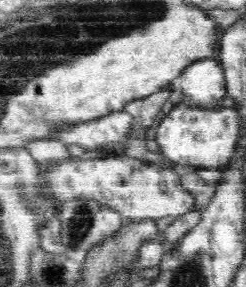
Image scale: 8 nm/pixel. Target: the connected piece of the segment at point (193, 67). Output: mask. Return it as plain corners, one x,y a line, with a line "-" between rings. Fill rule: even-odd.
211,57
196,60
190,66
187,66
182,74
177,78
178,88
183,92
183,98
179,106
187,106
201,111
221,111
223,100
227,97
226,81
221,64

